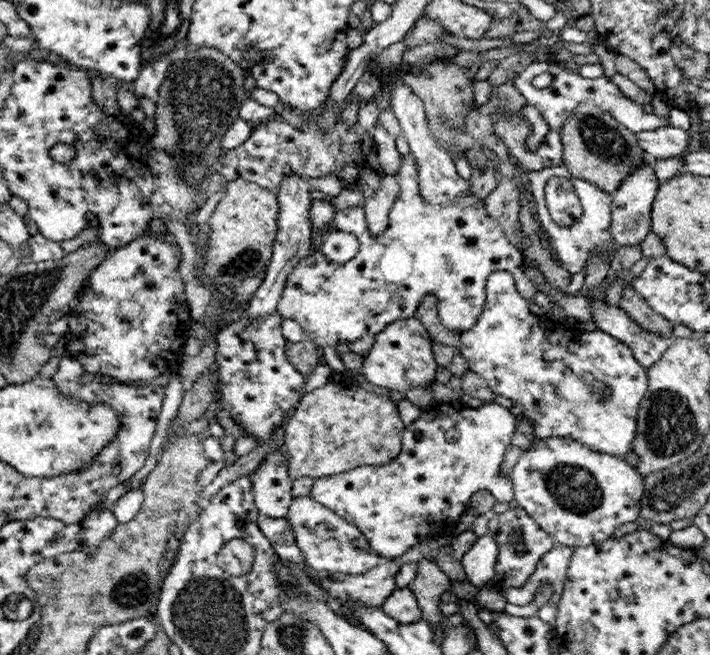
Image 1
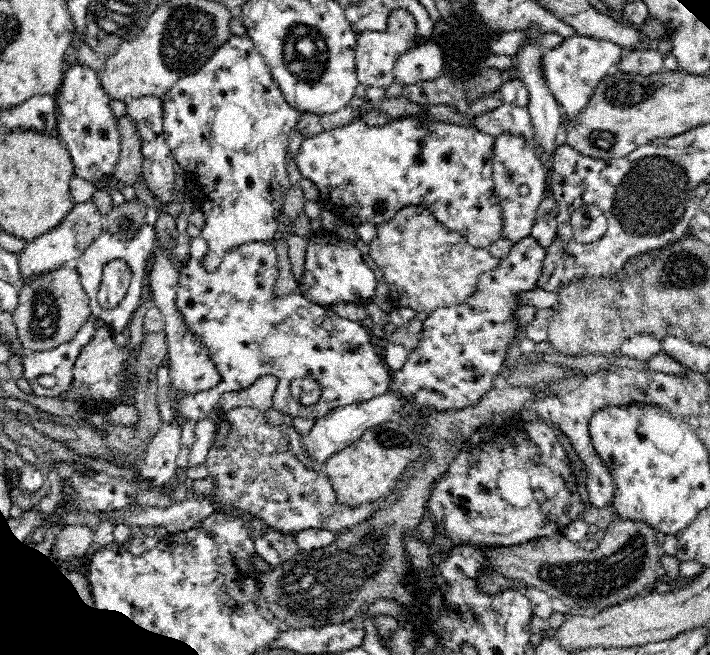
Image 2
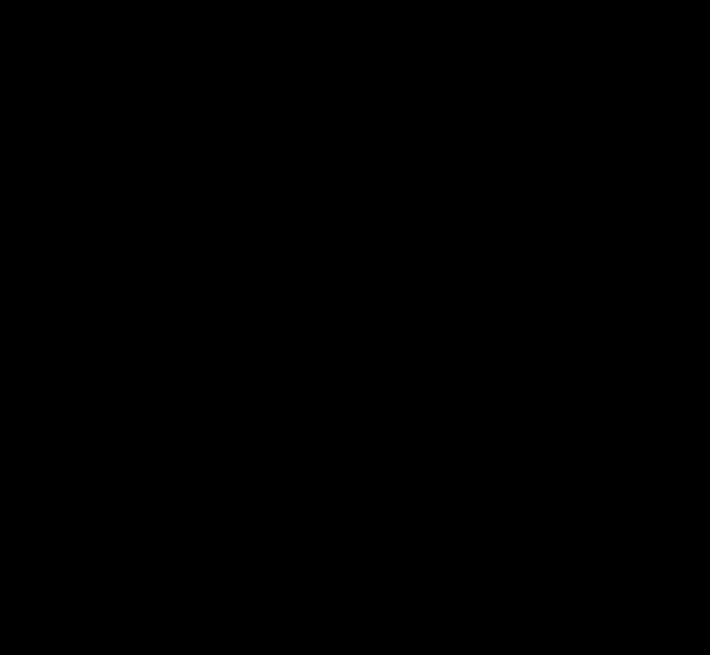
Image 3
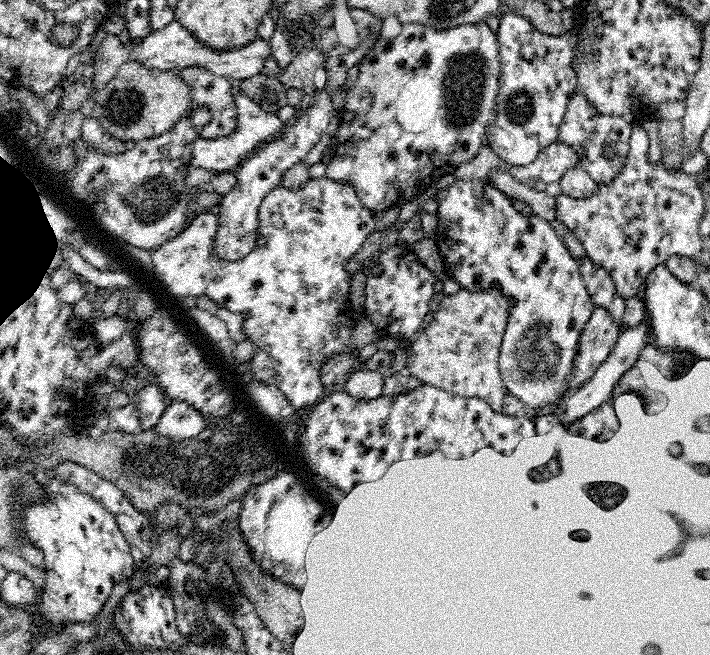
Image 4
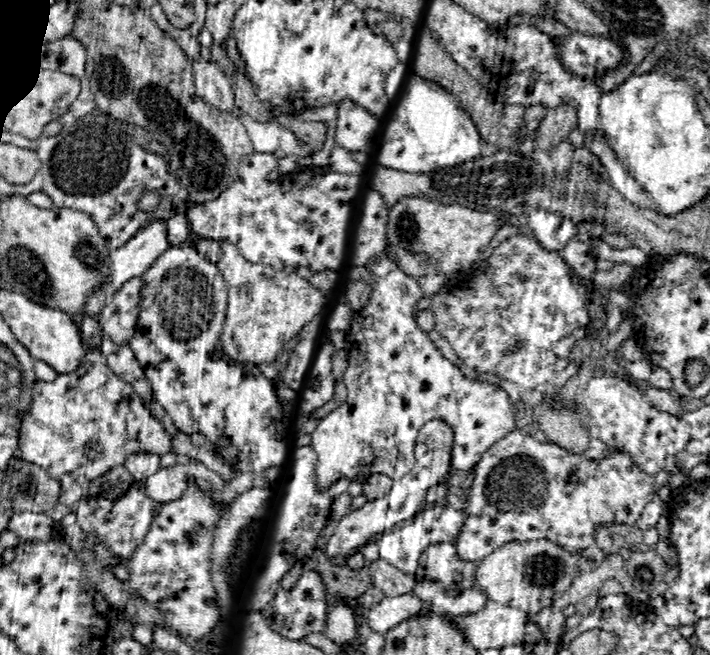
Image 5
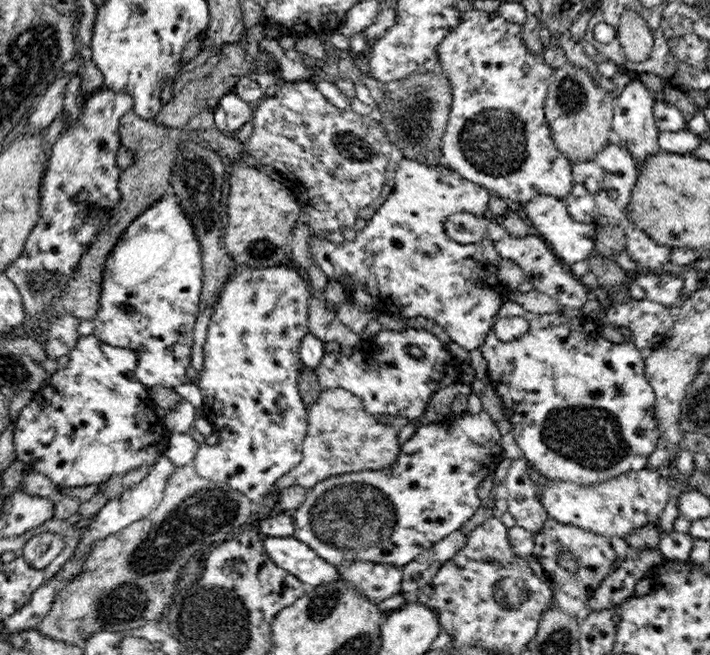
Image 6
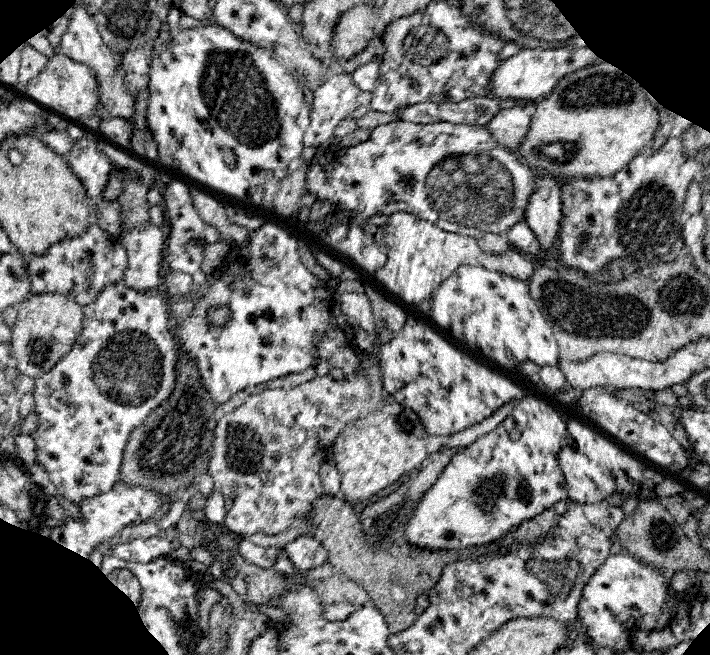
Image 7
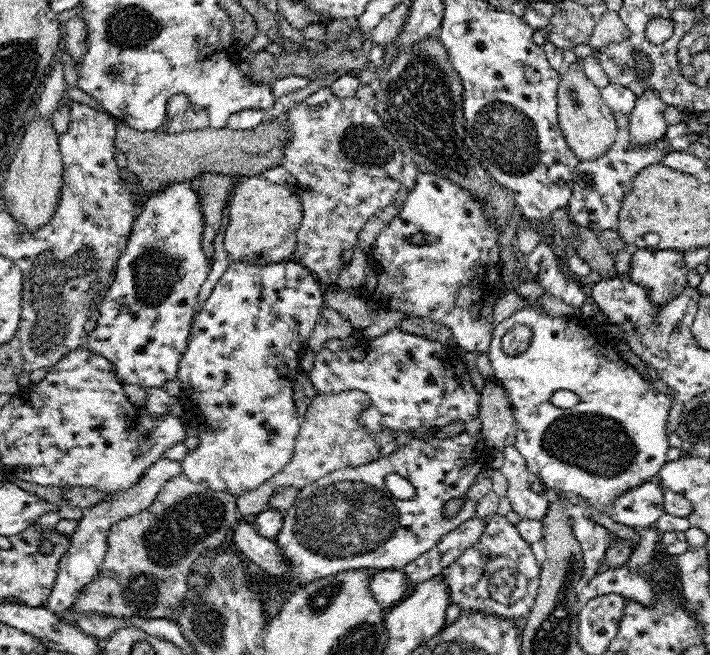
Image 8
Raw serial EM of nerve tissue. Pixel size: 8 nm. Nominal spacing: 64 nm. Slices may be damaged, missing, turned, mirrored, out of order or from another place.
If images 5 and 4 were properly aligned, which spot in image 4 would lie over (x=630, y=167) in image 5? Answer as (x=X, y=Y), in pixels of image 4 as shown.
(x=104, y=504)

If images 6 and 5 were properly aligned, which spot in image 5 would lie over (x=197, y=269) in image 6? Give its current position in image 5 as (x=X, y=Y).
(x=404, y=167)

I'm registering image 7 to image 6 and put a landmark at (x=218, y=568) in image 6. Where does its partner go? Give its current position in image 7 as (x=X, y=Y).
(x=599, y=258)

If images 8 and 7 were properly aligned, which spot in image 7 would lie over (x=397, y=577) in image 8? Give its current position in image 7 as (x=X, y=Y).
(x=496, y=120)

